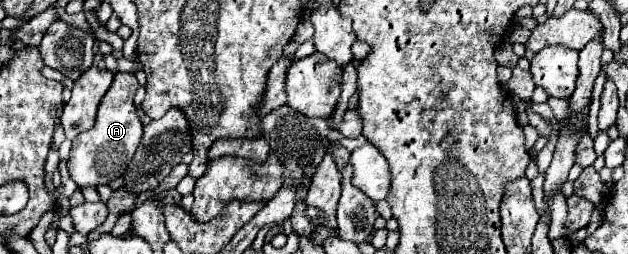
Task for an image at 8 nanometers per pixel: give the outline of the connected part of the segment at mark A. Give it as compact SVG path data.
M116 73L98 107L96 125L88 133L82 133L72 141L68 169L78 187L98 187L110 183L112 179L122 175L126 163L130 163L130 159L134 157L134 151L142 139L142 123L132 103L136 89L138 81L132 73Z

